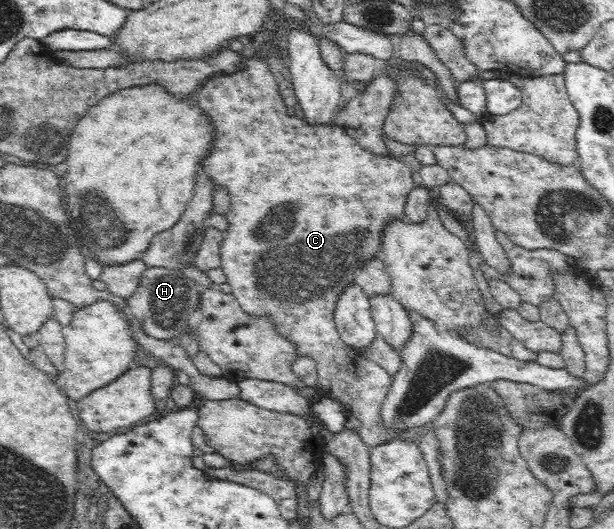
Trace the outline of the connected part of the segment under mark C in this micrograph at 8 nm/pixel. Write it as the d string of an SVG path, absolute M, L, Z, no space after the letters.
M254 56L245 62L245 67L234 75L216 74L215 77L209 77L206 84L195 92L192 96L195 98L197 105L214 120L216 126L216 138L218 142L214 144L214 152L204 160L204 172L210 174L210 178L214 180L214 185L228 188L231 197L231 208L229 214L224 214L224 220L228 220L228 228L224 228L224 242L222 242L222 266L220 272L224 272L224 280L228 282L228 288L232 288L233 295L239 302L243 310L257 316L257 314L267 314L272 322L275 322L276 329L280 335L290 339L297 348L297 354L302 357L310 357L316 362L318 373L318 397L332 398L342 404L347 417L354 416L356 420L360 420L361 439L370 447L382 444L392 438L392 431L386 432L383 428L381 408L385 396L388 394L393 383L393 378L388 374L385 368L379 364L368 360L360 353L360 350L346 344L334 320L336 318L336 308L339 296L344 294L345 290L355 284L355 273L360 270L368 261L380 258L380 246L382 244L382 232L385 226L388 226L395 218L395 221L404 221L408 223L408 217L405 216L405 202L408 200L408 194L414 190L414 182L412 179L414 167L411 162L399 158L395 158L390 154L386 156L376 155L370 152L348 135L345 129L341 129L338 124L334 125L310 125L306 122L304 115L302 116L254 116L254 100L264 106L262 110L268 110L270 114L274 114L274 110L282 110L282 98L278 96L277 80L274 80L272 72L262 56Z

